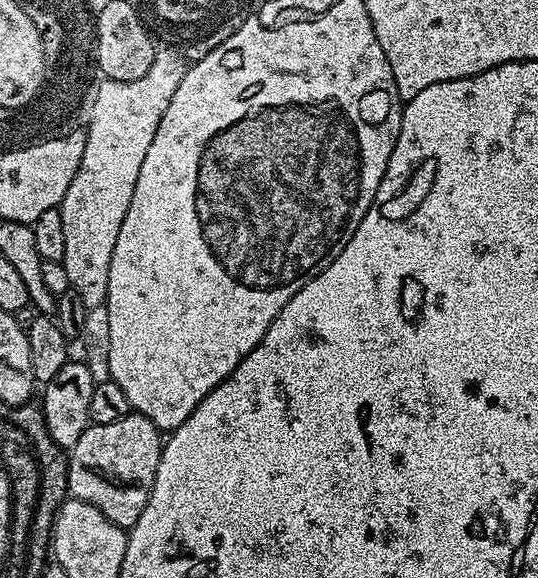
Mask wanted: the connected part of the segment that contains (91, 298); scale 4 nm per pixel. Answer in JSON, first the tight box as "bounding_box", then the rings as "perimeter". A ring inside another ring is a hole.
{"bounding_box":[58,58,173,310],"perimeter":[[[156,58],[153,68],[149,68],[149,72],[137,80],[103,80],[100,83],[95,104],[89,108],[89,121],[85,126],[85,156],[81,158],[81,168],[77,168],[77,176],[73,176],[73,184],[69,184],[69,192],[65,192],[63,204],[58,207],[61,224],[65,224],[65,256],[62,260],[65,276],[69,276],[70,289],[81,296],[81,304],[85,304],[88,310],[102,306],[107,301],[109,264],[113,260],[113,248],[117,245],[117,232],[121,232],[125,212],[129,212],[129,200],[133,200],[133,188],[137,188],[137,172],[141,172],[145,152],[149,152],[149,144],[153,144],[153,136],[157,136],[157,124],[161,124],[161,116],[165,116],[169,100],[173,100],[173,92],[167,90],[169,86],[159,86],[159,61]]]}

